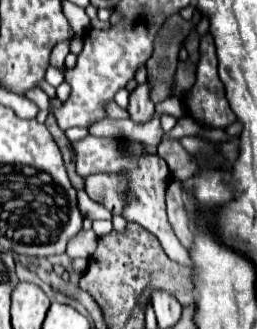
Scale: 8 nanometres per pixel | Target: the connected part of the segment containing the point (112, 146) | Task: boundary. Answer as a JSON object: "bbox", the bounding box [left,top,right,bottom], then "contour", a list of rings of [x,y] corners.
{"bbox":[73,135,193,267],"contour":[[[93,135],[73,143],[73,149],[75,149],[75,159],[77,159],[77,173],[81,177],[87,177],[93,173],[125,173],[125,177],[129,181],[129,197],[131,197],[131,203],[125,207],[125,215],[151,215],[151,221],[131,221],[131,223],[139,223],[149,233],[153,233],[159,239],[159,243],[169,259],[173,259],[179,265],[193,267],[189,251],[179,243],[179,239],[175,237],[175,233],[167,221],[165,189],[171,179],[171,173],[167,171],[167,165],[163,163],[163,159],[159,159],[157,155],[151,155],[151,157],[131,155],[123,147],[121,141],[109,139],[109,137],[93,137]]]}

